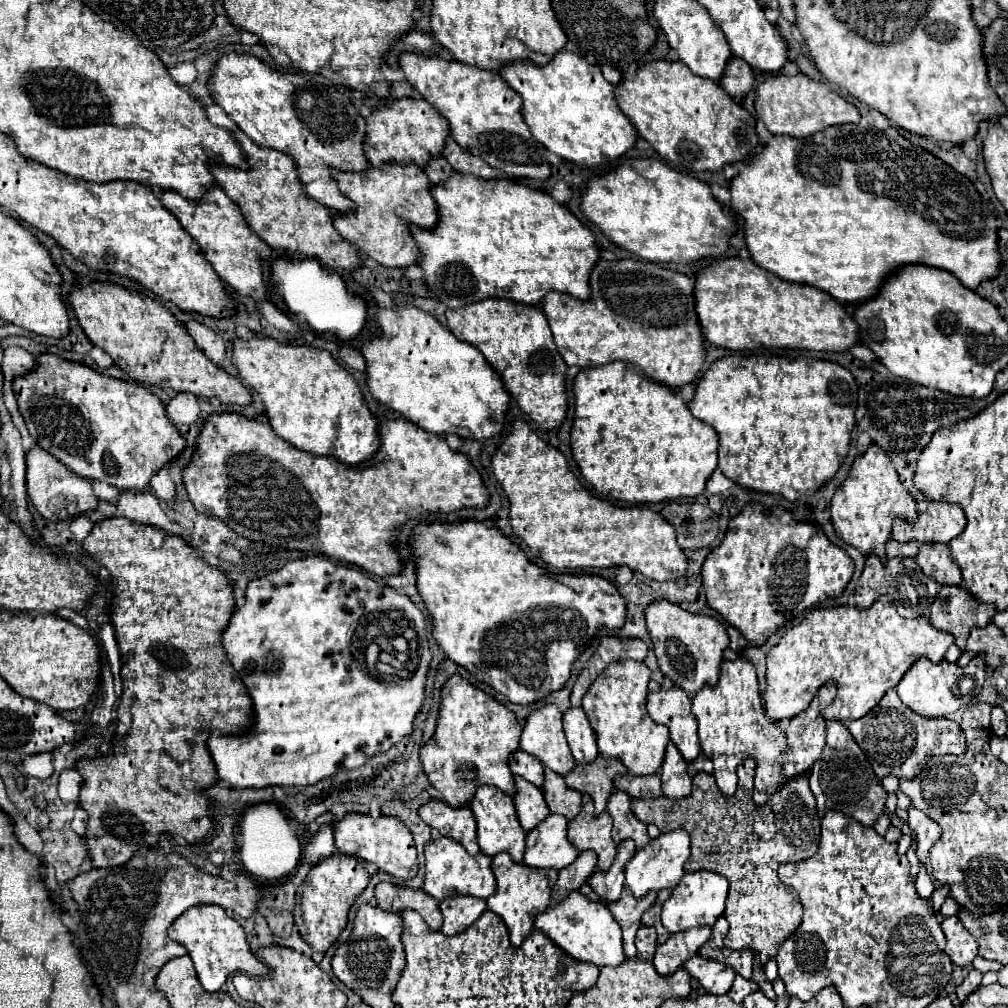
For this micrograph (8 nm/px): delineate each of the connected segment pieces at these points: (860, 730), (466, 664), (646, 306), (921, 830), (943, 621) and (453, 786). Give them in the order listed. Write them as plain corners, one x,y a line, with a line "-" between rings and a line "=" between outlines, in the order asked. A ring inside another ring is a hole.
888,689
880,703
860,719
848,721
846,727
850,729
856,743
862,747
870,765
878,777
896,775
896,777
916,777
920,769
926,765
930,755
944,755
956,753
962,755
966,751
966,739
956,721
950,719
924,719
916,715
910,707
904,707
896,689
=
436,521
430,525
420,523
412,535
412,551
414,551
414,565
416,565
416,587
418,587
418,593
422,595
424,605
432,617
432,623
434,623
432,637
436,639
438,647
450,657
450,661
454,661
456,665
470,671
470,675
474,675
478,681
488,683
494,691
502,693
510,703
528,705
528,703
548,697
552,691
562,689
570,677
570,669
572,669
574,659
582,653
582,645
588,643
600,627
618,629
624,625
626,603
620,597
618,589
608,579
598,577
598,575
550,575
544,569
540,569
538,565
530,563
528,557
524,555
524,551
494,527
486,527
486,525
474,523
474,521
464,521
458,525
450,525
450,523
442,523
442,521
=
622,259
622,261
598,261
590,273
590,299
580,301
572,295
550,291
540,307
546,315
554,343
566,365
576,367
598,367
612,361
628,361
636,363
644,369
650,379
664,383
672,389
678,389
696,379
696,373
704,363
704,339
700,333
700,325
694,311
692,299
694,279
676,273
664,267
658,267
648,261
=
916,807
908,809
908,827
916,833
916,839
918,839
918,849
916,849
918,859
920,863
926,863
930,847
940,839
940,827
934,819
918,811
=
940,587
930,613
930,623
956,637
956,645
964,651
972,627
984,627
994,617
996,607
990,603
976,603
968,591
960,587
=
454,675
454,679
442,689
434,737
420,749
424,775
452,807
470,805
476,787
482,783
494,785
506,795
514,795
516,787
508,769
508,755
516,751
520,733
522,729
512,711
492,695

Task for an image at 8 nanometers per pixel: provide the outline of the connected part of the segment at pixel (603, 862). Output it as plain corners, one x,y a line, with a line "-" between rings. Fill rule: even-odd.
586,809
576,819
568,821
568,839
582,851
594,849
598,855
598,867
606,871
616,855
616,843
612,839
612,817
604,811
594,815

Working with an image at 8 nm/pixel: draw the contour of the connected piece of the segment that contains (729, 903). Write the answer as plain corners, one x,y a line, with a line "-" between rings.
704,771
694,775
692,793
686,799
668,799
664,795
658,799
632,799
632,811
642,823
654,823
662,833
676,827
690,833
692,855
686,863
686,871
708,869
730,881
724,911
730,931
724,937
724,945
728,949
754,949
762,963
776,955
778,945
802,919
802,905
796,891
780,883
776,869
780,863
808,859
818,851
820,817
808,775
810,771
792,777
764,807
734,803
736,799
732,797
716,795
716,779

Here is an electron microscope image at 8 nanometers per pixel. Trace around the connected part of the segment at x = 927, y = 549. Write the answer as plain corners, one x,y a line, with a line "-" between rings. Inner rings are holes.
920,543
916,561
920,569
932,577
936,577
938,583
944,585
960,585
960,567
952,563
952,555
948,551
946,543

